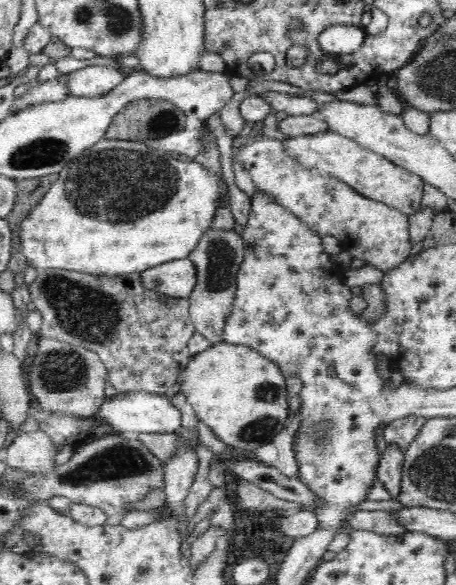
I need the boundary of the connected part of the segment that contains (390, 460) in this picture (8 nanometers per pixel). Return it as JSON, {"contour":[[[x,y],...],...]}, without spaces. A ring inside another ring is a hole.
{"contour":[[[387,446],[377,466],[376,479],[384,484],[384,488],[390,493],[390,499],[399,499],[404,454],[398,446]]]}

